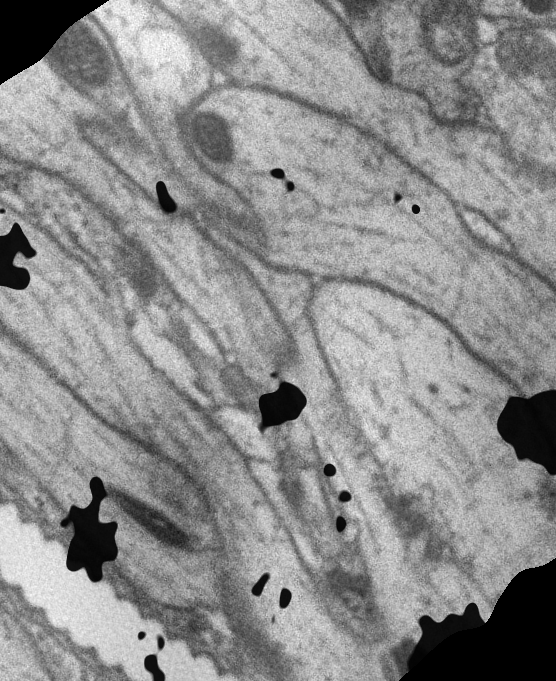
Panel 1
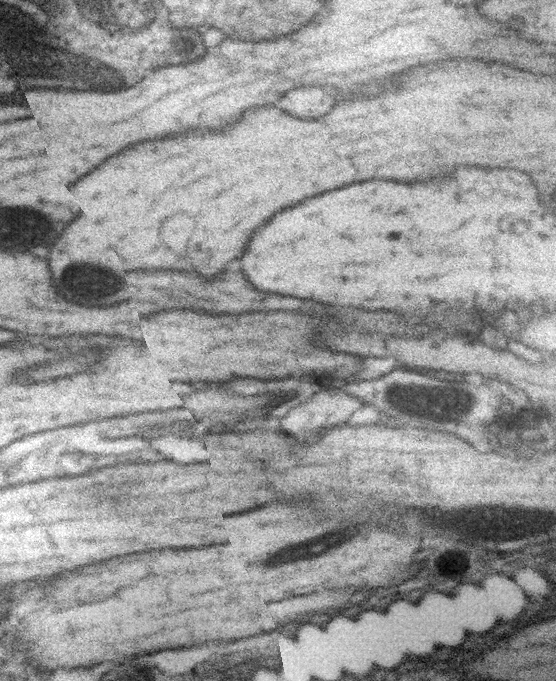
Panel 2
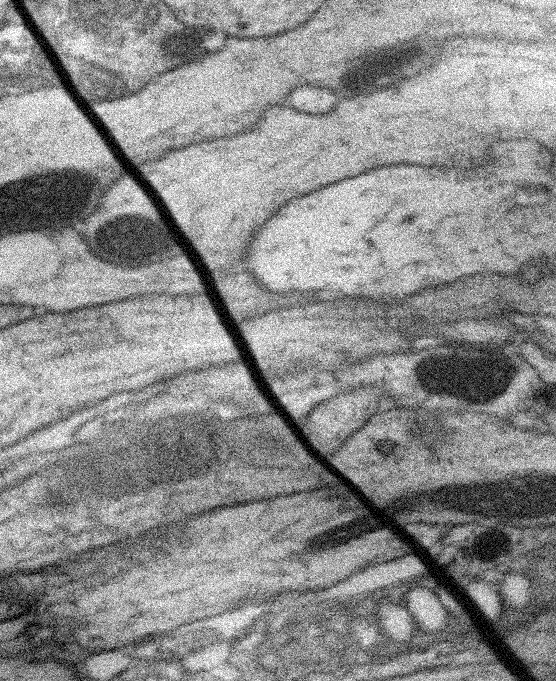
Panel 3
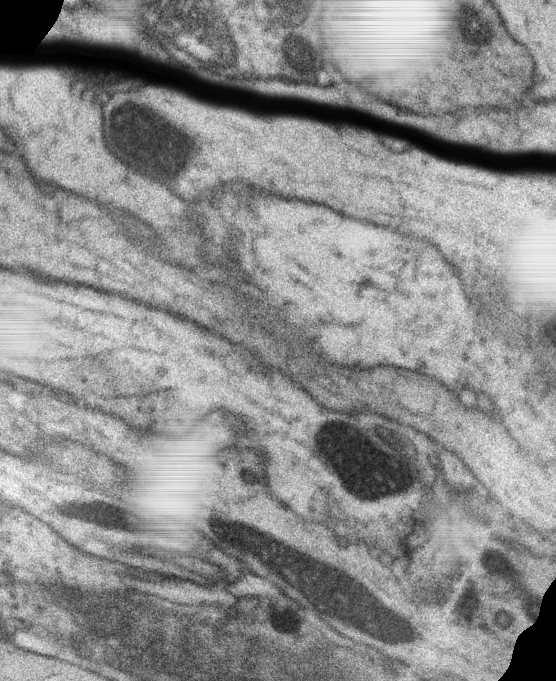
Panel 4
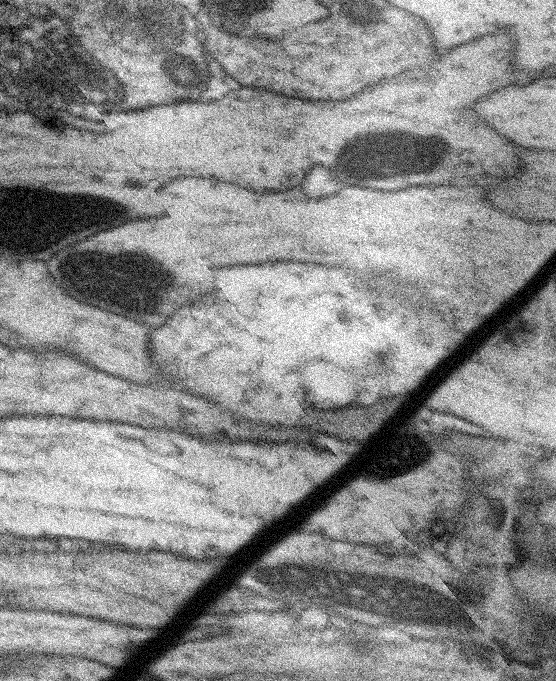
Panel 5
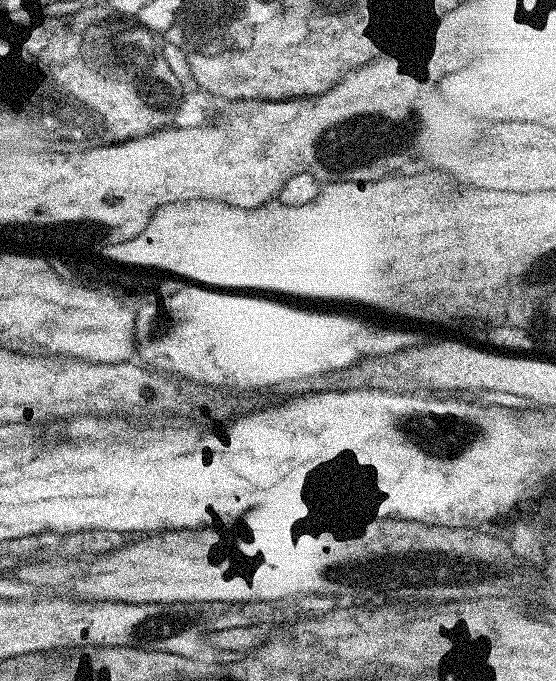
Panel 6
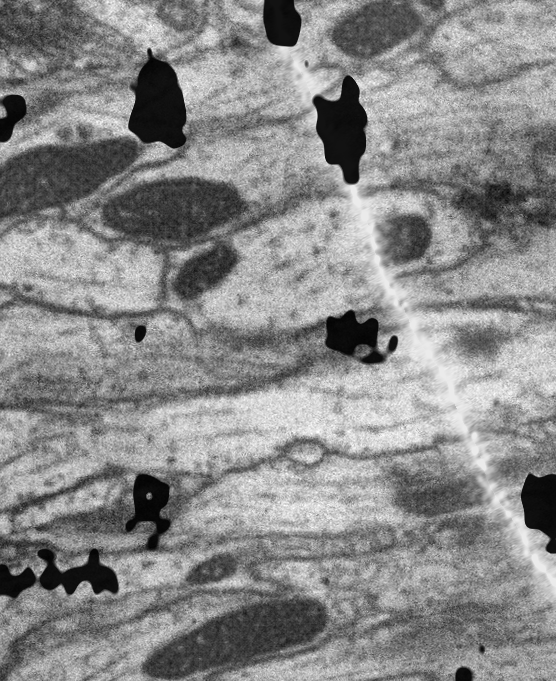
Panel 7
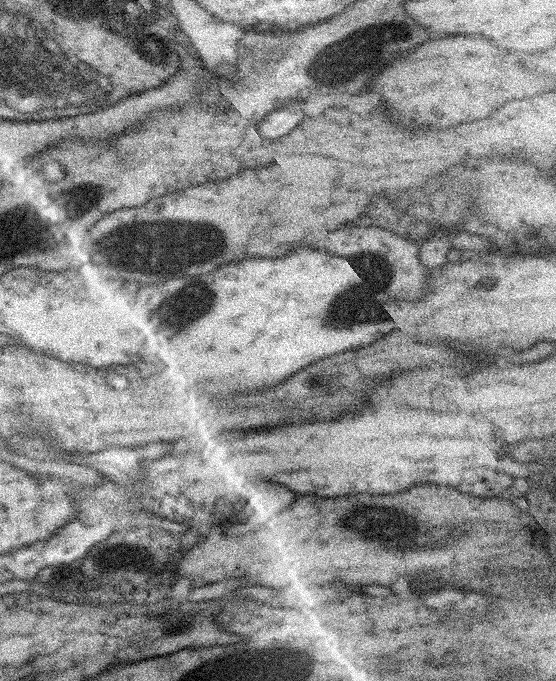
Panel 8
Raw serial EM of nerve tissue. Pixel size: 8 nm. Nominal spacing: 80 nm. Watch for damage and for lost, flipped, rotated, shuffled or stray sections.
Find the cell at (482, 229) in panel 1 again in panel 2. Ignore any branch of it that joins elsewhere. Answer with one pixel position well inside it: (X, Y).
(306, 103)

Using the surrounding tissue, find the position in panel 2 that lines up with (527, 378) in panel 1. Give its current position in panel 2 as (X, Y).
(450, 150)

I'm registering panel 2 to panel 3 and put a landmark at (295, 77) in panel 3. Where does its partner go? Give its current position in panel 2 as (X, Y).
(290, 83)

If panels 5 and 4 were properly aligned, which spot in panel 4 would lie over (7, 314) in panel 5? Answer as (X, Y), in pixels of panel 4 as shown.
(48, 151)

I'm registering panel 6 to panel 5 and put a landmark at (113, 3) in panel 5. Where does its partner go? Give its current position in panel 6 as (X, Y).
(86, 36)

